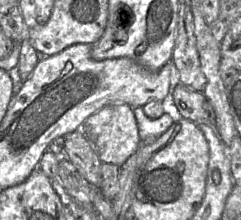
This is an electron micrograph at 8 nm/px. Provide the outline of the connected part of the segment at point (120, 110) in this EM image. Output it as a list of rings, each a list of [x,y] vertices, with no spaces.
[[[126,103],[105,105],[84,121],[81,130],[102,163],[119,167],[141,143],[133,107]]]

